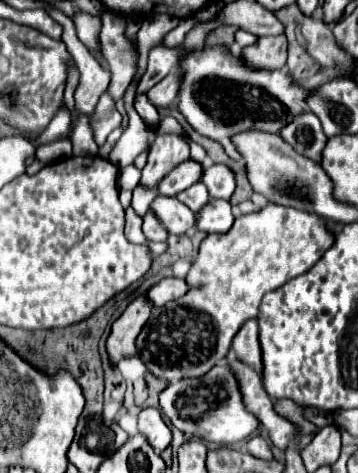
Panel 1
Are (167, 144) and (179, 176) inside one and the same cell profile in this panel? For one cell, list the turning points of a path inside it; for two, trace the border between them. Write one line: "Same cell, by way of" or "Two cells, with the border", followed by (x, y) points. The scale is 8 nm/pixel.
Two cells, with the border (157, 190), (158, 183), (170, 171), (172, 171), (174, 167), (177, 167), (180, 163), (183, 163), (188, 159), (191, 159)

